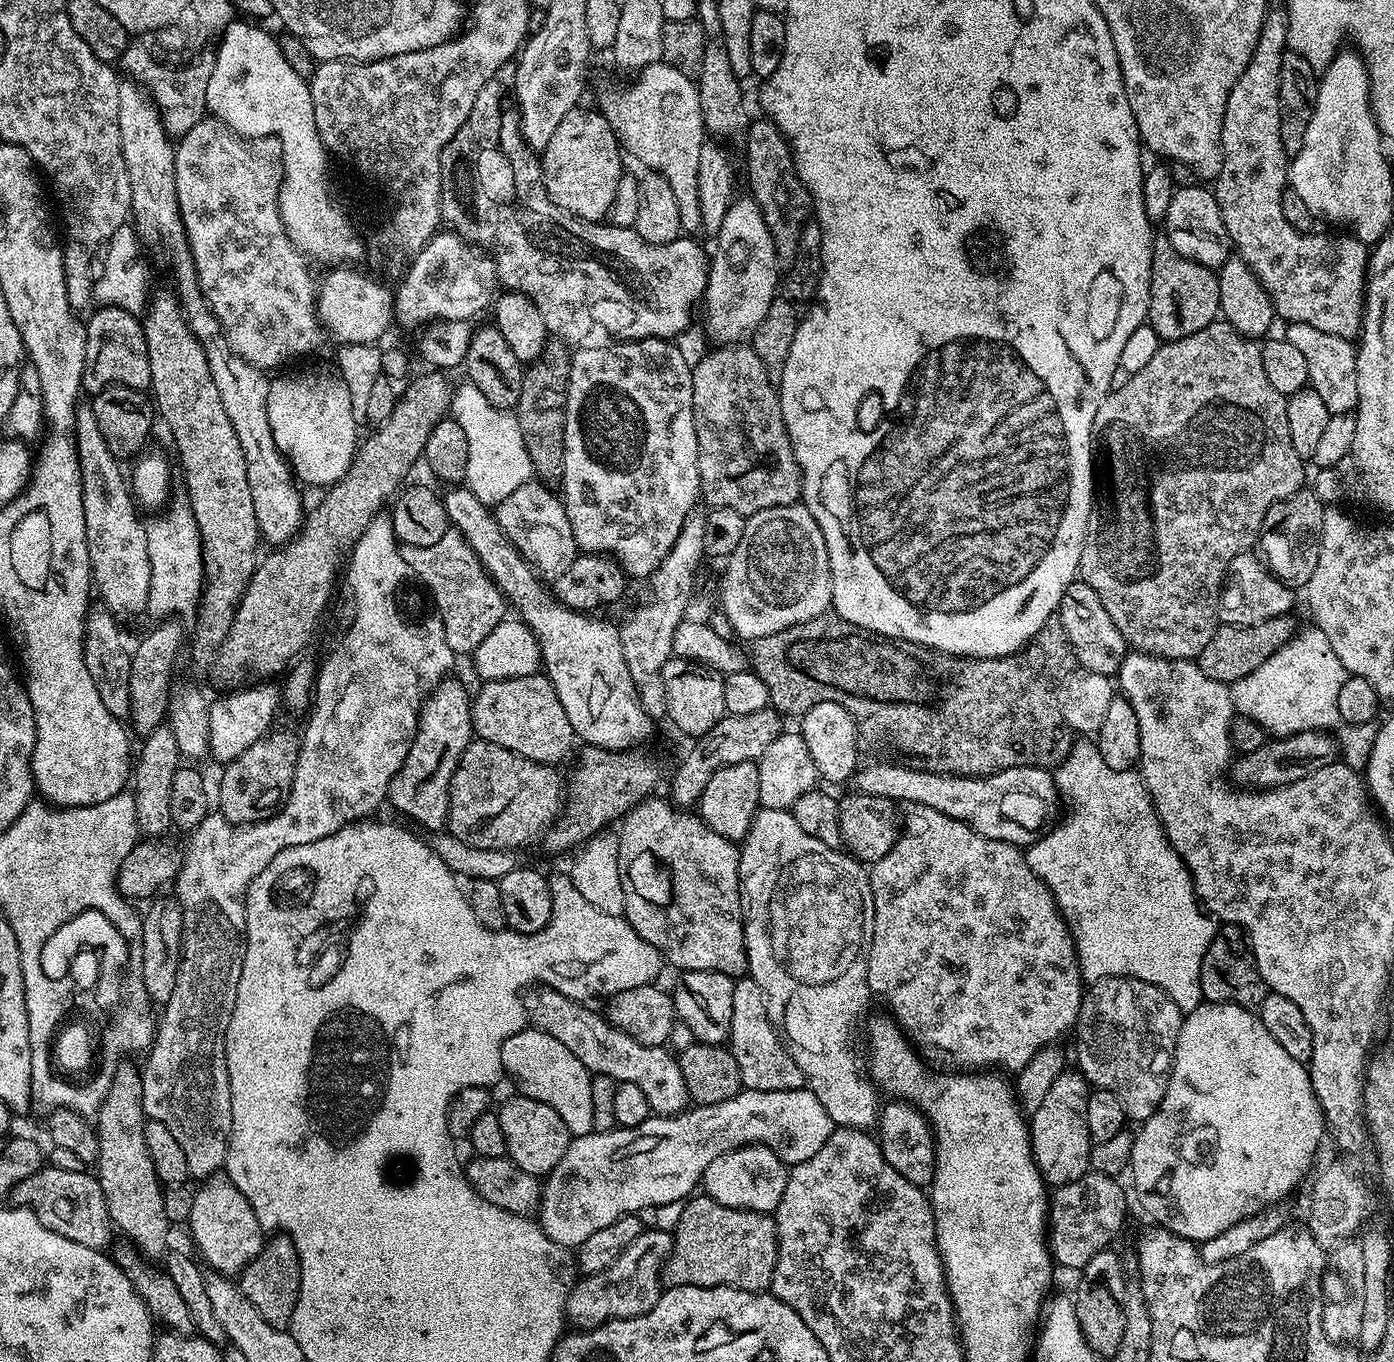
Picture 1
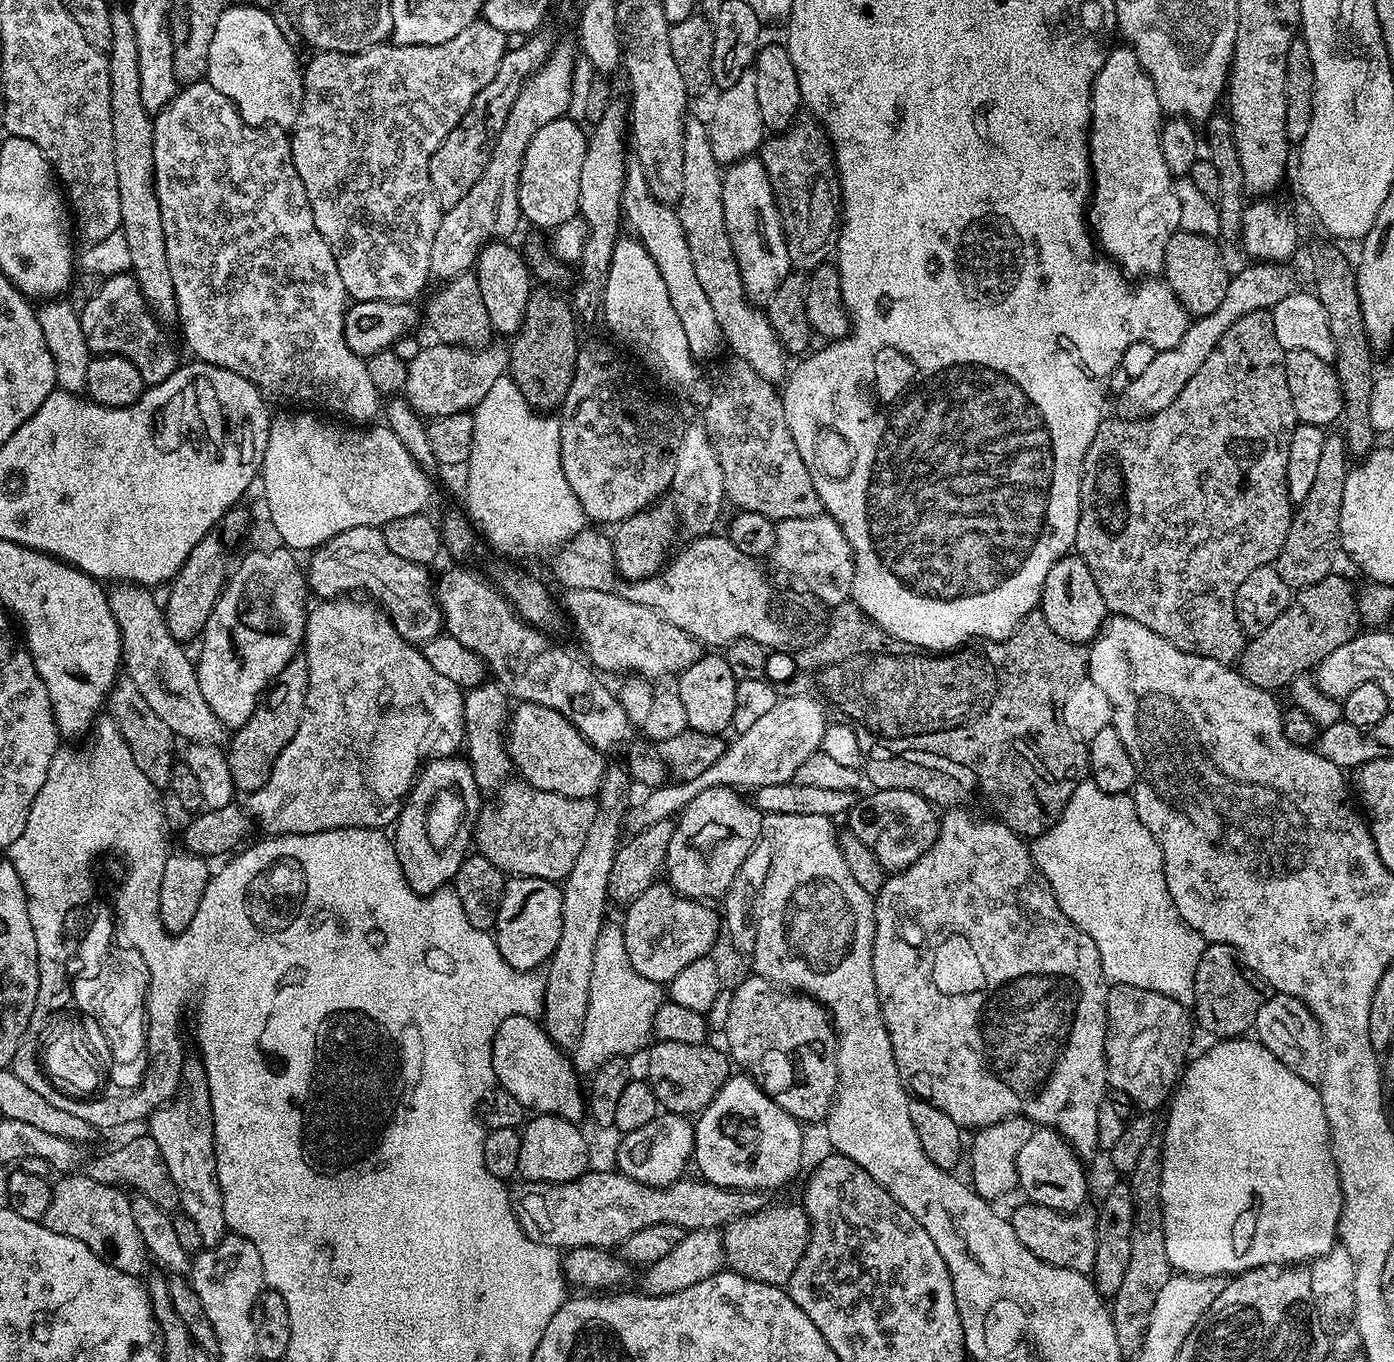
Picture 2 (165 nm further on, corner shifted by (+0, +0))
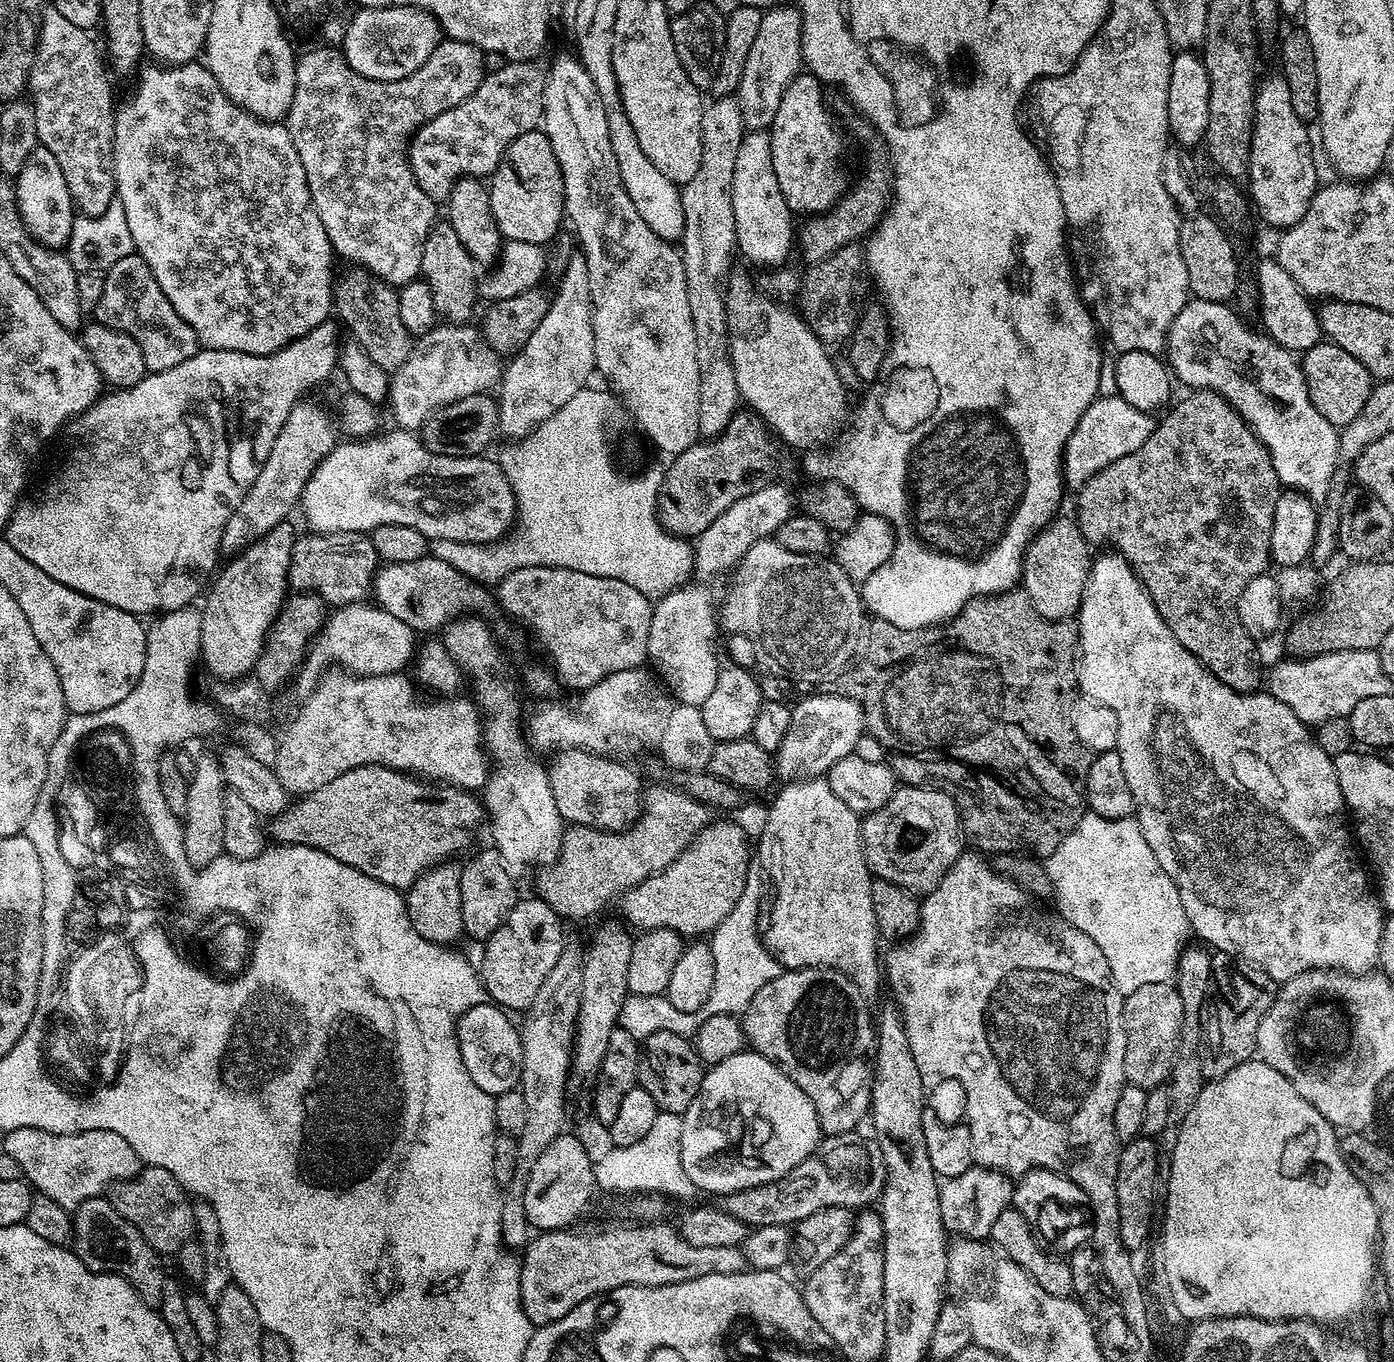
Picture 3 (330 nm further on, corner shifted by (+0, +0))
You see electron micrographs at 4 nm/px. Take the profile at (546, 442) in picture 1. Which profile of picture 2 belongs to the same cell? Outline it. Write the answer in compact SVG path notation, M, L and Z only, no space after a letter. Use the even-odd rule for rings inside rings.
M556 286L533 287L520 331L511 337L508 348L507 375L517 384L529 406L541 414L551 413L563 405L574 378L578 351L578 317L569 297L552 287Z

